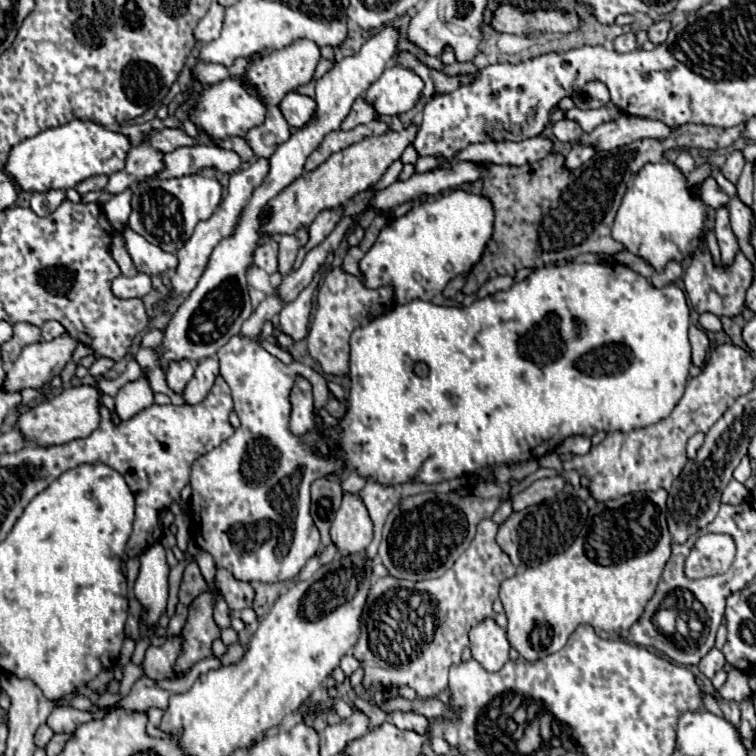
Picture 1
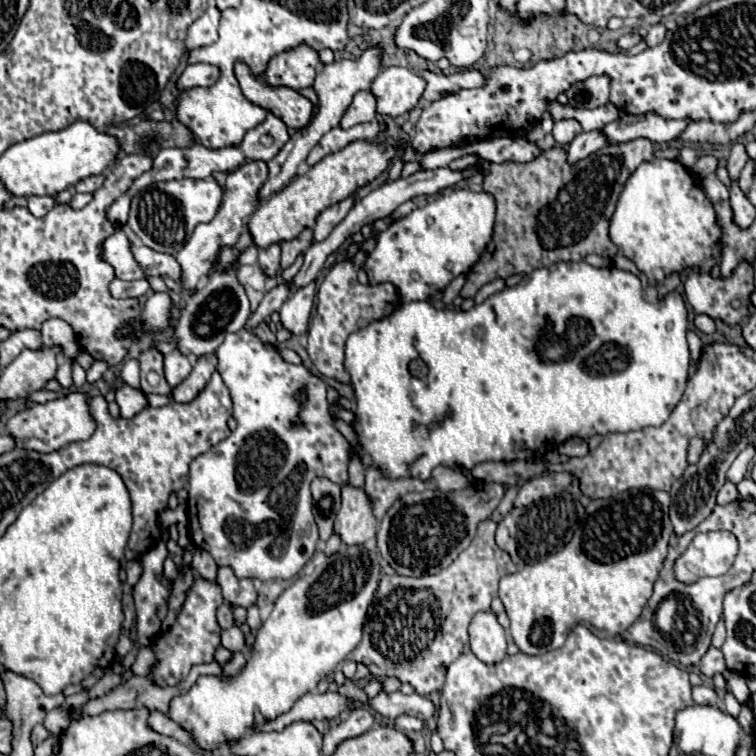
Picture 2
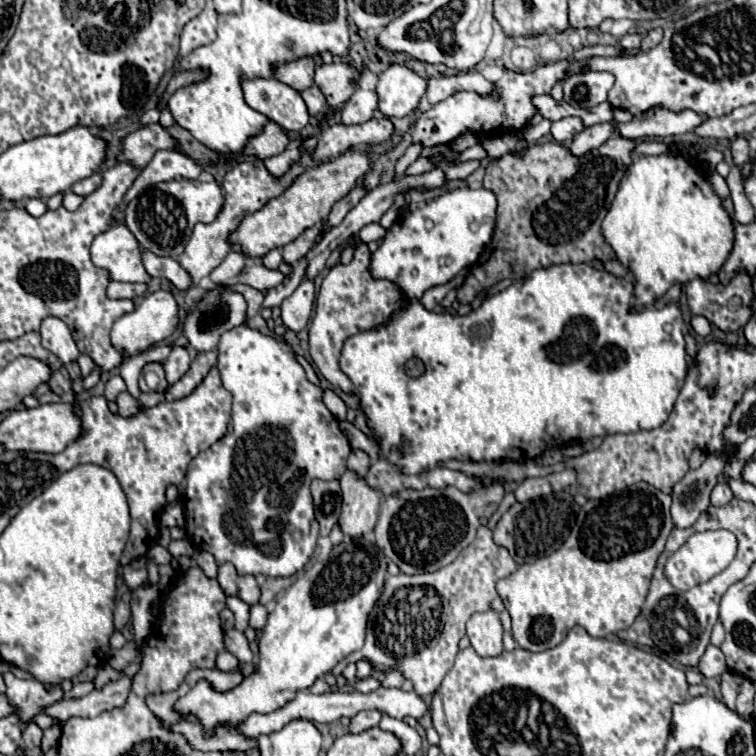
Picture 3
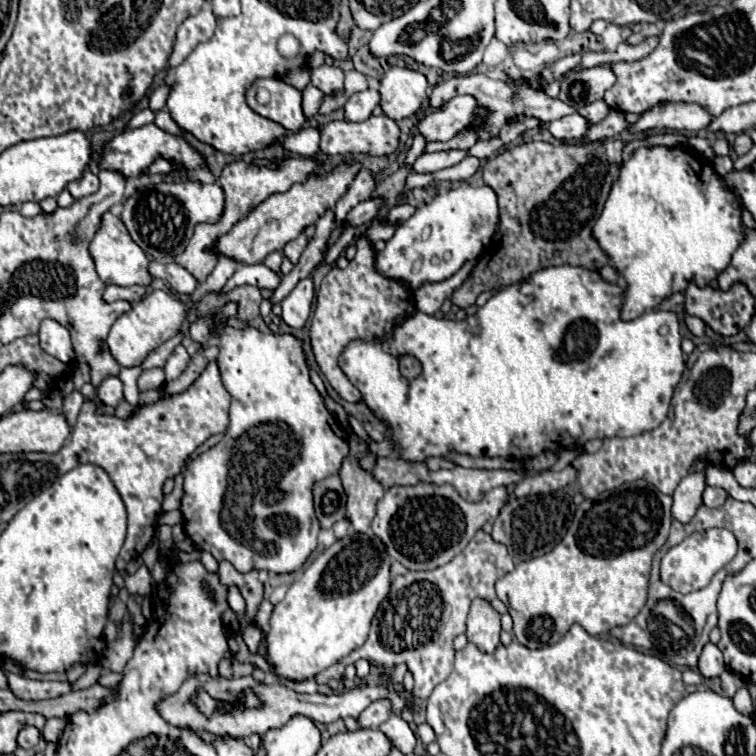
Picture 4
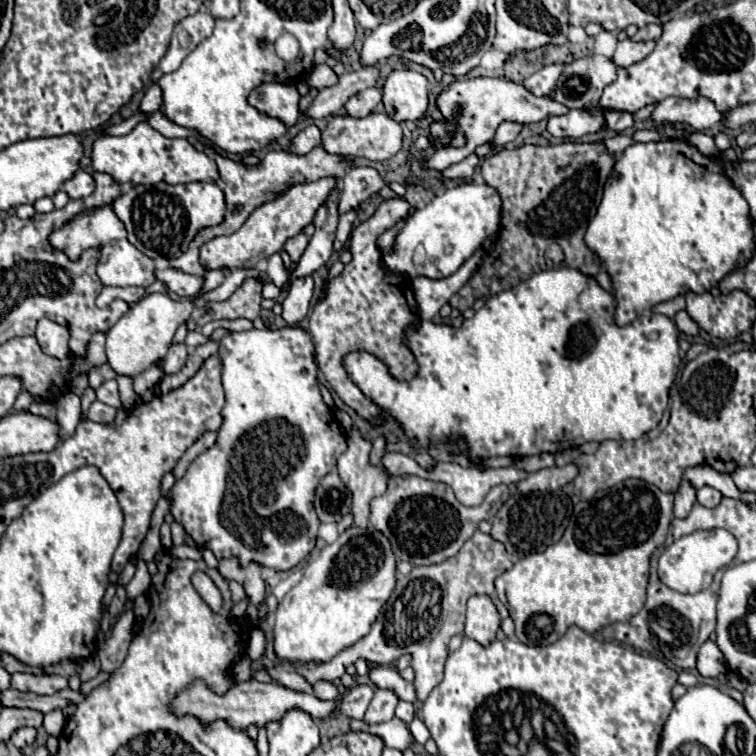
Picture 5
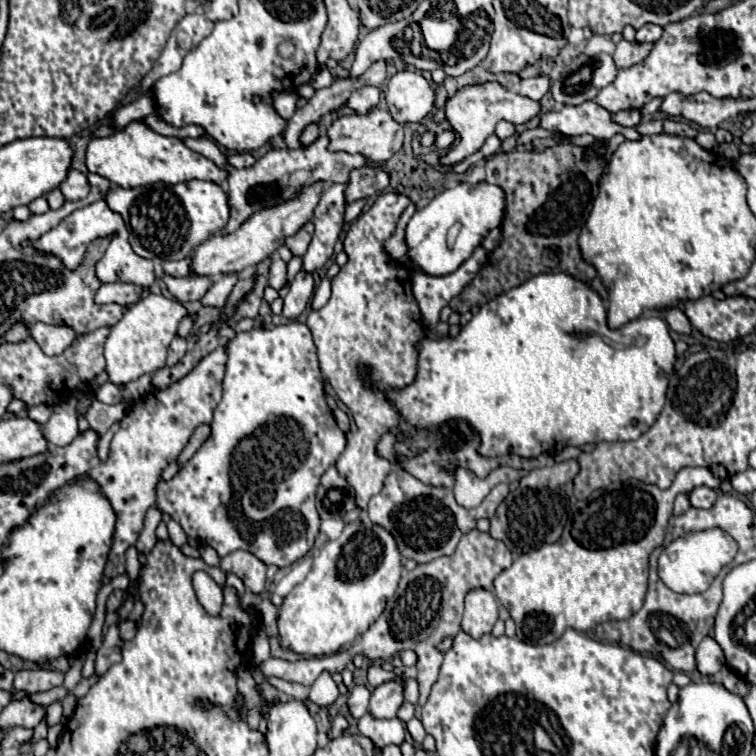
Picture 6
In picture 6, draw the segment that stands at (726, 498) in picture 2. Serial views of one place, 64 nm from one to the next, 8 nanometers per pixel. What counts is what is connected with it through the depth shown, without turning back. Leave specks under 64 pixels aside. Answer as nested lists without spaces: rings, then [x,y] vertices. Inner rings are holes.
[[[700,486],[700,488],[694,488],[690,492],[690,504],[694,508],[712,508],[716,498],[718,498],[718,492],[708,488],[708,486]]]

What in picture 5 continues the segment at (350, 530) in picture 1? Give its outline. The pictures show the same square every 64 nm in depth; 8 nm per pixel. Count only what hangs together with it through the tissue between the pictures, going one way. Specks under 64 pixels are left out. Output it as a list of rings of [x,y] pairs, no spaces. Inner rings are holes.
[[[350,438],[348,450],[338,458],[338,474],[352,492],[352,516],[358,528],[368,526],[370,502],[386,492],[386,474],[380,466],[370,466],[372,444],[366,438]]]

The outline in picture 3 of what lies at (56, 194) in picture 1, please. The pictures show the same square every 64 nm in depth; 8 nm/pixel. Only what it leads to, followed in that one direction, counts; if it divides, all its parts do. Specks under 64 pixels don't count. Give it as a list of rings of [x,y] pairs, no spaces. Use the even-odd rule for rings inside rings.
[[[32,198],[32,200],[26,200],[26,202],[24,202],[24,208],[26,208],[26,212],[30,212],[34,218],[40,218],[40,216],[48,210],[48,204],[46,204],[46,200]]]

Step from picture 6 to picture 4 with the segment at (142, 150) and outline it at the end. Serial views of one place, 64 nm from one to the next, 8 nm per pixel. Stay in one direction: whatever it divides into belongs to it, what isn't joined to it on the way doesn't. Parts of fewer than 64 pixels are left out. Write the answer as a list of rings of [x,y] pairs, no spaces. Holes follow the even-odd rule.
[[[146,124],[146,126],[140,126],[140,128],[134,128],[134,130],[126,130],[118,136],[114,136],[106,146],[104,146],[104,154],[102,154],[102,160],[100,160],[100,168],[106,168],[106,170],[118,170],[122,172],[124,176],[142,176],[144,168],[148,168],[156,156],[164,156],[164,158],[172,158],[172,160],[178,160],[184,164],[184,172],[190,176],[196,168],[202,168],[204,166],[204,160],[202,156],[192,150],[186,140],[182,136],[174,136],[174,134],[168,134],[164,130],[160,130],[156,124]]]

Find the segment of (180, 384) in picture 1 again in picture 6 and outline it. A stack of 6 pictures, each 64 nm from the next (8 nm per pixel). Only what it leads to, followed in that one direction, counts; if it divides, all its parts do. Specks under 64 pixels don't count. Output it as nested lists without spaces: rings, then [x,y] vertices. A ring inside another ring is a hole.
[[[174,338],[172,344],[168,346],[168,360],[166,360],[166,366],[172,366],[172,364],[178,364],[182,358],[184,358],[184,352],[186,352],[186,340],[184,338]]]

